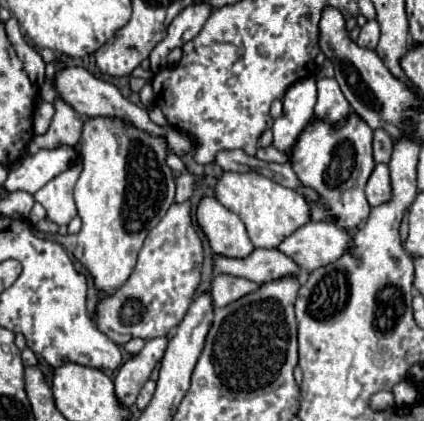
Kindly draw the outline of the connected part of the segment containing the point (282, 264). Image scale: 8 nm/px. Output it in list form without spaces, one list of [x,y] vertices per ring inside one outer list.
[[[255,249],[251,255],[247,255],[243,259],[215,255],[213,273],[215,275],[227,273],[227,275],[243,277],[243,279],[249,279],[249,281],[261,285],[261,283],[275,281],[285,275],[299,275],[299,267],[295,265],[293,259],[285,257],[277,249]]]

